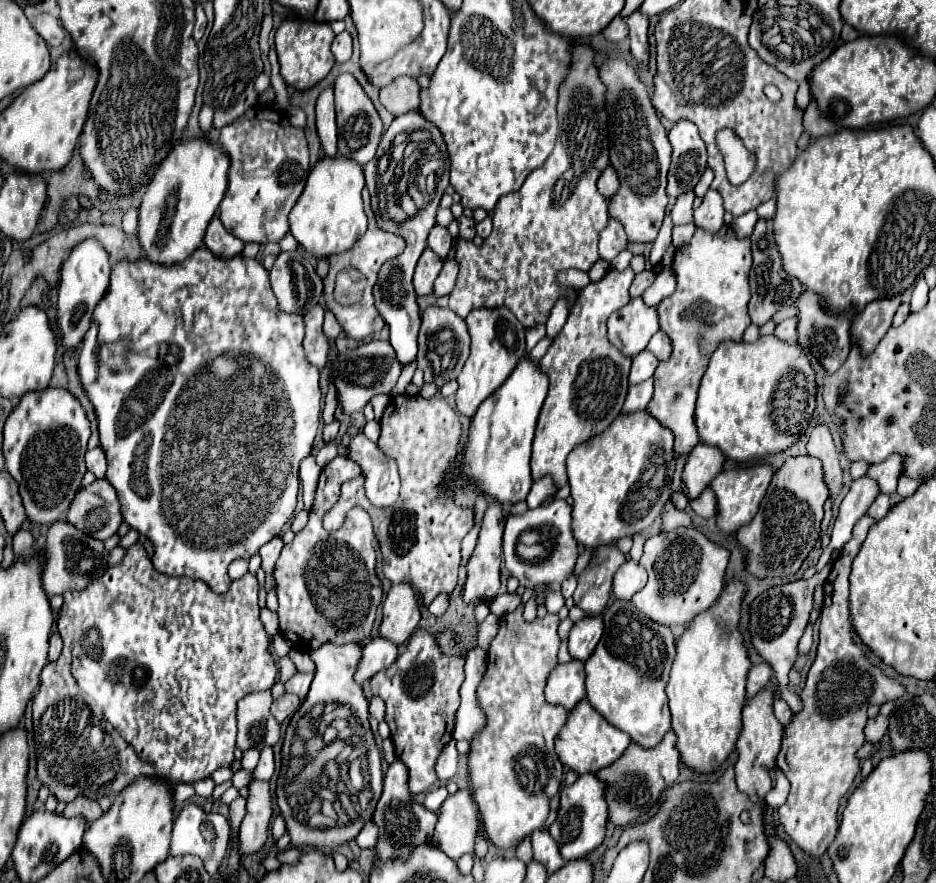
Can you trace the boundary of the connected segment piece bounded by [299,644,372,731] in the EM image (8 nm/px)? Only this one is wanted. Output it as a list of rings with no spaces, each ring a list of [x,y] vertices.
[[[323,644],[321,648],[313,650],[313,654],[309,654],[311,660],[315,662],[317,666],[317,672],[315,672],[315,678],[311,682],[311,688],[309,688],[309,694],[303,702],[303,706],[299,708],[299,712],[303,714],[309,714],[317,704],[347,704],[349,708],[355,710],[357,718],[360,720],[362,727],[365,731],[372,731],[369,723],[369,702],[363,694],[363,688],[355,682],[355,672],[357,672],[357,666],[359,666],[359,660],[361,660],[361,648],[357,644],[343,644],[343,646],[333,646],[333,644]]]

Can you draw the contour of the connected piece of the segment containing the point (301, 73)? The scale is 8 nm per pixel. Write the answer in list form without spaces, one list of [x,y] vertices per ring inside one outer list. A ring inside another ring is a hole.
[[[303,18],[283,20],[275,32],[275,50],[279,56],[281,78],[285,80],[285,84],[295,90],[307,90],[315,86],[319,80],[323,80],[335,64],[335,58],[329,50],[333,38],[335,34],[331,26],[325,22],[313,22]]]

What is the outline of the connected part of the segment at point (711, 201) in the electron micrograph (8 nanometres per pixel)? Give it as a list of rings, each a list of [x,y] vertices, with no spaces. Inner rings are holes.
[[[709,190],[701,202],[701,206],[695,210],[695,226],[703,228],[705,232],[717,232],[723,224],[723,200],[717,190]]]

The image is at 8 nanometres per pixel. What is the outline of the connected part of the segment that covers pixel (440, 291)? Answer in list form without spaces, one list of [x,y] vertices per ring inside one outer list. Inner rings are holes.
[[[447,258],[443,260],[443,270],[441,274],[437,276],[435,280],[435,294],[437,296],[445,296],[445,294],[451,294],[453,286],[455,286],[455,278],[457,278],[457,272],[459,272],[459,264],[455,258]]]

